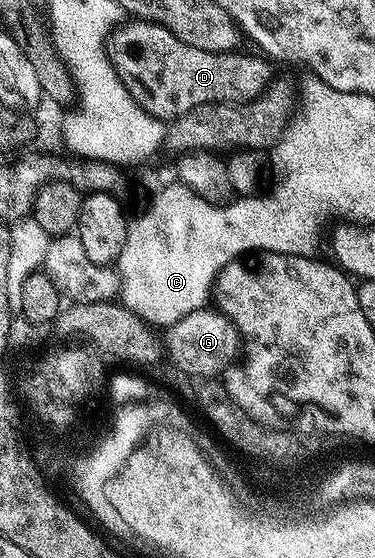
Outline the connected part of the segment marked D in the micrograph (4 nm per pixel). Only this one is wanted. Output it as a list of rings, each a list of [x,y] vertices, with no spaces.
[[[128,18],[116,24],[108,35],[107,51],[133,102],[163,122],[177,120],[203,104],[244,104],[260,96],[274,79],[273,65],[263,55],[198,50],[198,46],[186,46],[182,38],[174,38],[166,26],[149,20]]]

